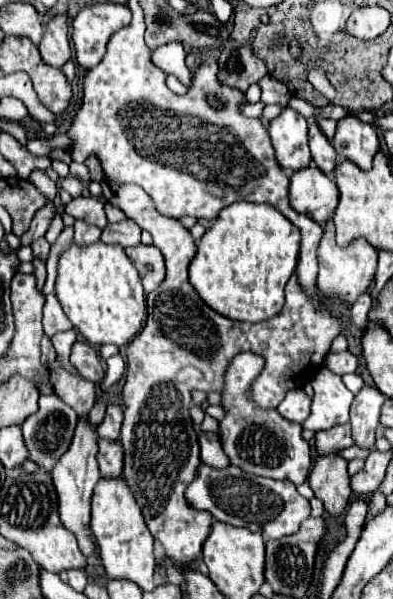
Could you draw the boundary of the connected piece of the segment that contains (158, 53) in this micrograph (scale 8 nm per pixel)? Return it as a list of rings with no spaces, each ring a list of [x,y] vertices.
[[[178,41],[162,45],[156,51],[152,51],[152,61],[157,67],[164,69],[167,74],[176,75],[180,79],[180,83],[190,89],[192,73],[184,65],[184,57],[186,57],[186,51],[184,51],[182,43],[178,43]]]

